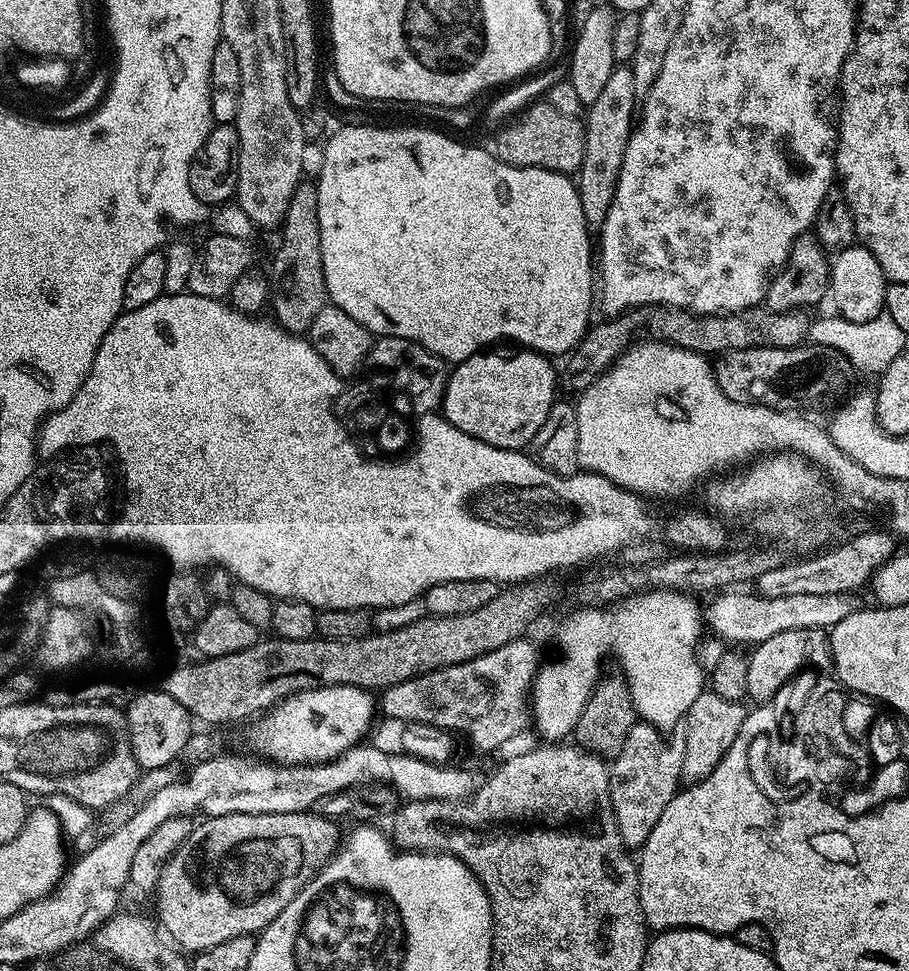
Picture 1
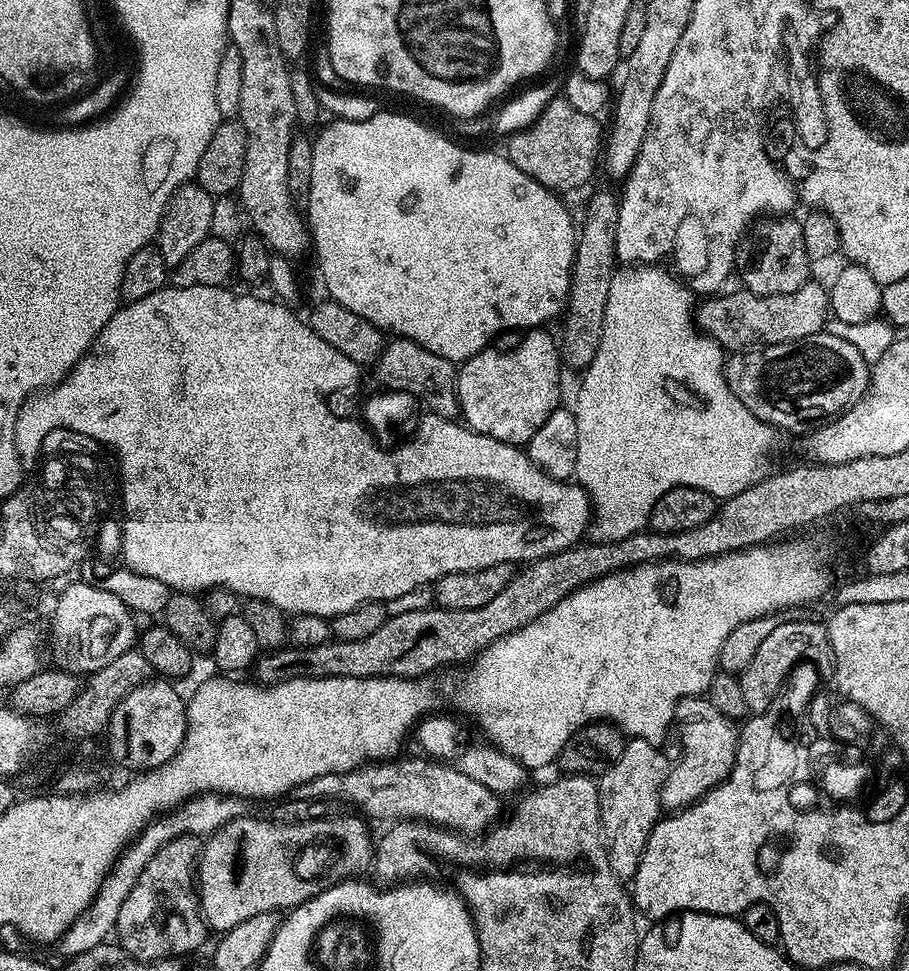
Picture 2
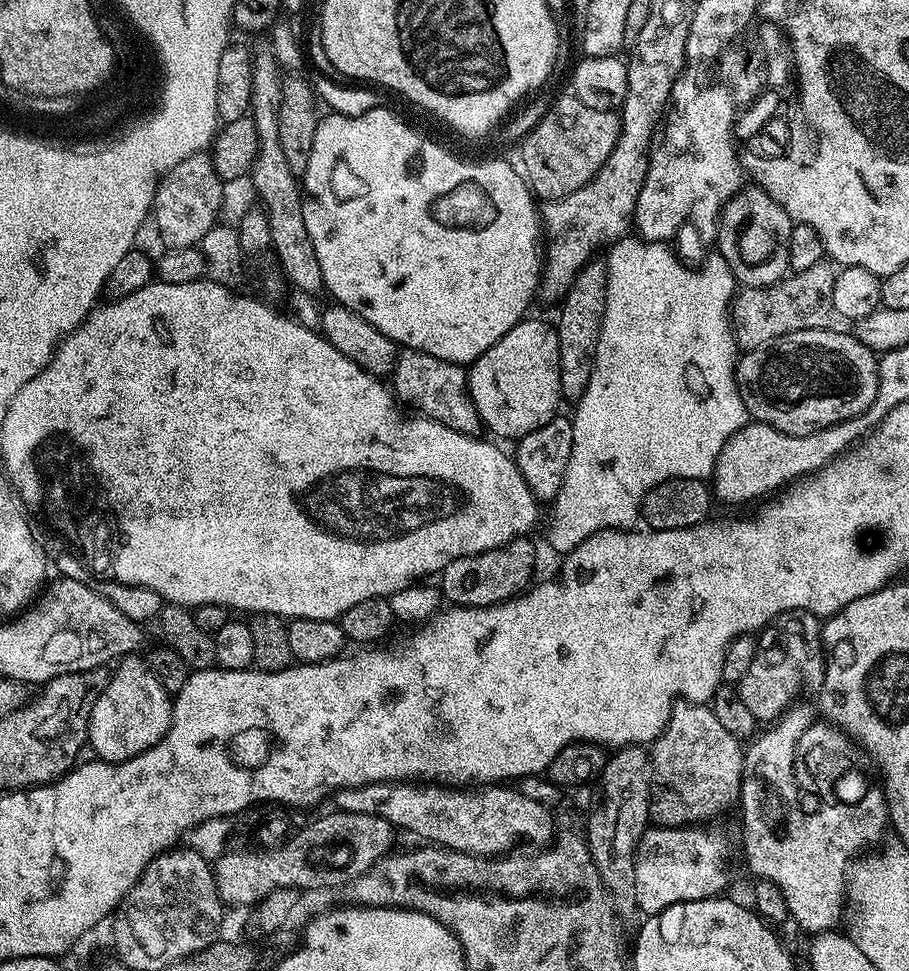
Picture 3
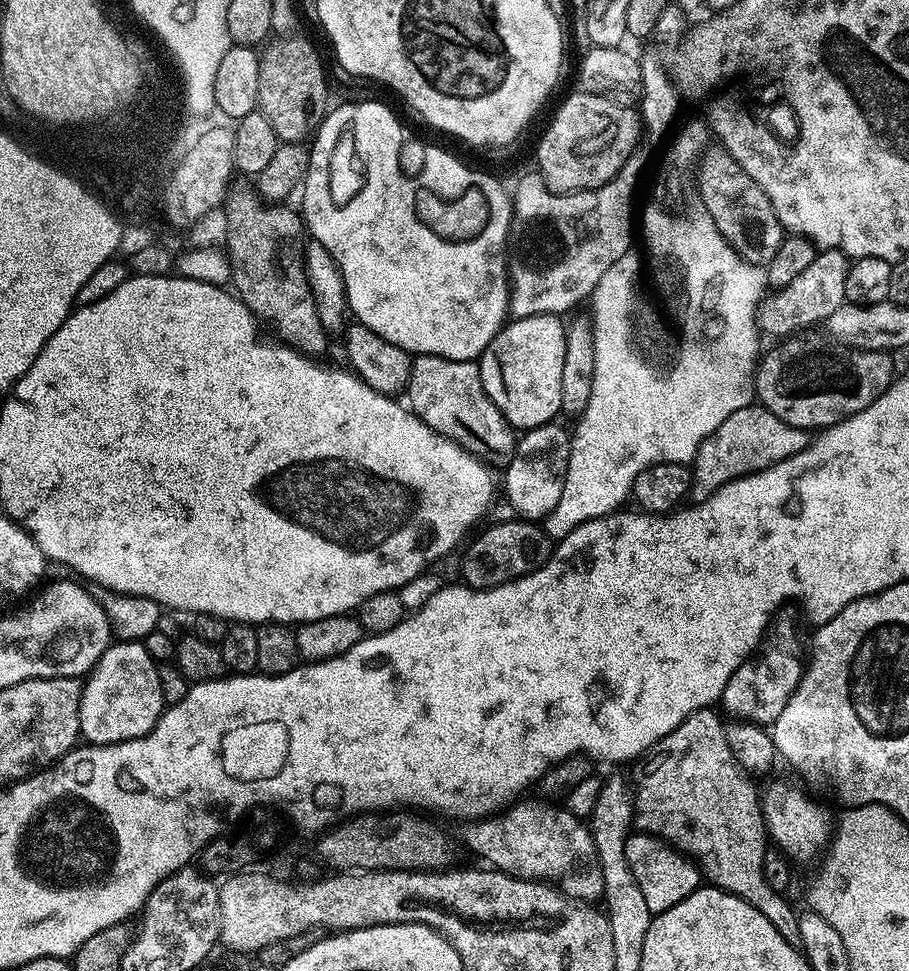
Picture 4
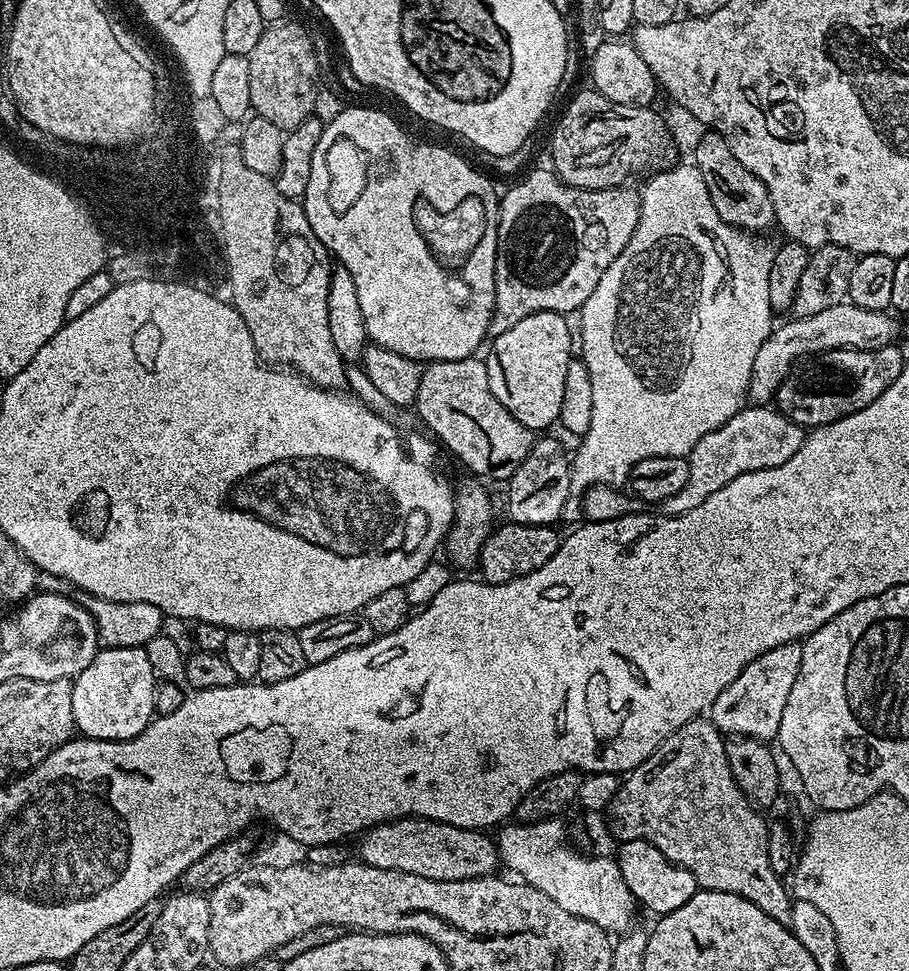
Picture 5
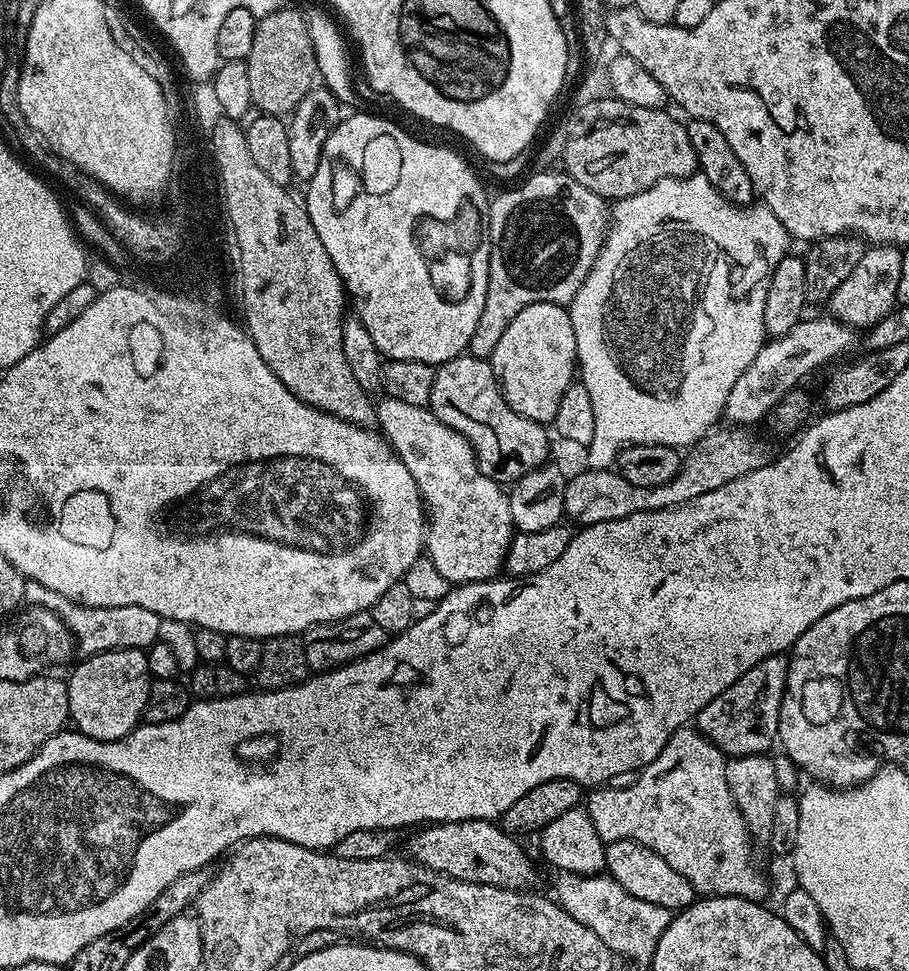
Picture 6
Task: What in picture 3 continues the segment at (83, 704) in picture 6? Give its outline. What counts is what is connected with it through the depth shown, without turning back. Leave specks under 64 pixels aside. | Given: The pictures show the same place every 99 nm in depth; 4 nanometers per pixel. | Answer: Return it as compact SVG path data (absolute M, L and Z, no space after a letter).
M139 655L125 656L111 669L108 685L102 690L98 702L94 702L94 710L90 714L88 744L96 751L93 753L99 759L105 760L107 764L121 764L150 750L168 732L172 721L172 701L173 697L164 689L162 682L158 682L158 678L154 678L147 663Z

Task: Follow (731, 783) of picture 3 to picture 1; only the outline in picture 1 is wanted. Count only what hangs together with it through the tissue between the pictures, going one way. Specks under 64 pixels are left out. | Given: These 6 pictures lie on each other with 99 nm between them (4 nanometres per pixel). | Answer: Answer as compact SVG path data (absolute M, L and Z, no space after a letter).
M705 690L694 698L690 710L682 721L684 728L684 748L680 757L680 778L684 782L705 780L722 762L726 750L734 746L734 738L738 738L738 730L742 730L742 722L746 715L745 705L738 700L718 698L711 690Z

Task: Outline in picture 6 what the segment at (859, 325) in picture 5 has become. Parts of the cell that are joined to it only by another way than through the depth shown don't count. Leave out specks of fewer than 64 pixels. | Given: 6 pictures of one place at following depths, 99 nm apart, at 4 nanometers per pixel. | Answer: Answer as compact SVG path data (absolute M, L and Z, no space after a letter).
M804 318L789 333L765 342L758 354L754 354L754 362L750 362L738 382L734 382L726 398L723 419L732 426L756 426L752 424L758 423L764 415L765 419L799 385L796 383L803 376L810 375L815 368L846 351L852 344L853 329L828 320Z

